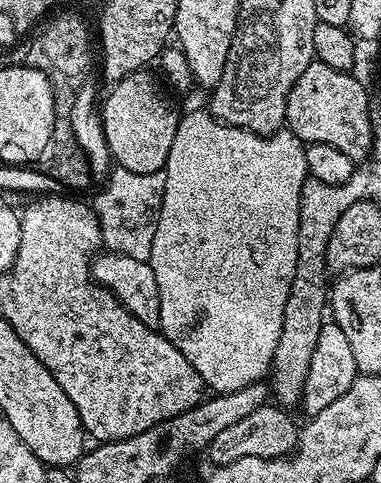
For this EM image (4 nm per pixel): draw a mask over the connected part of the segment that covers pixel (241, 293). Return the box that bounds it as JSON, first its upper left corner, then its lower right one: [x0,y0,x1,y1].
[149,108,308,394]

